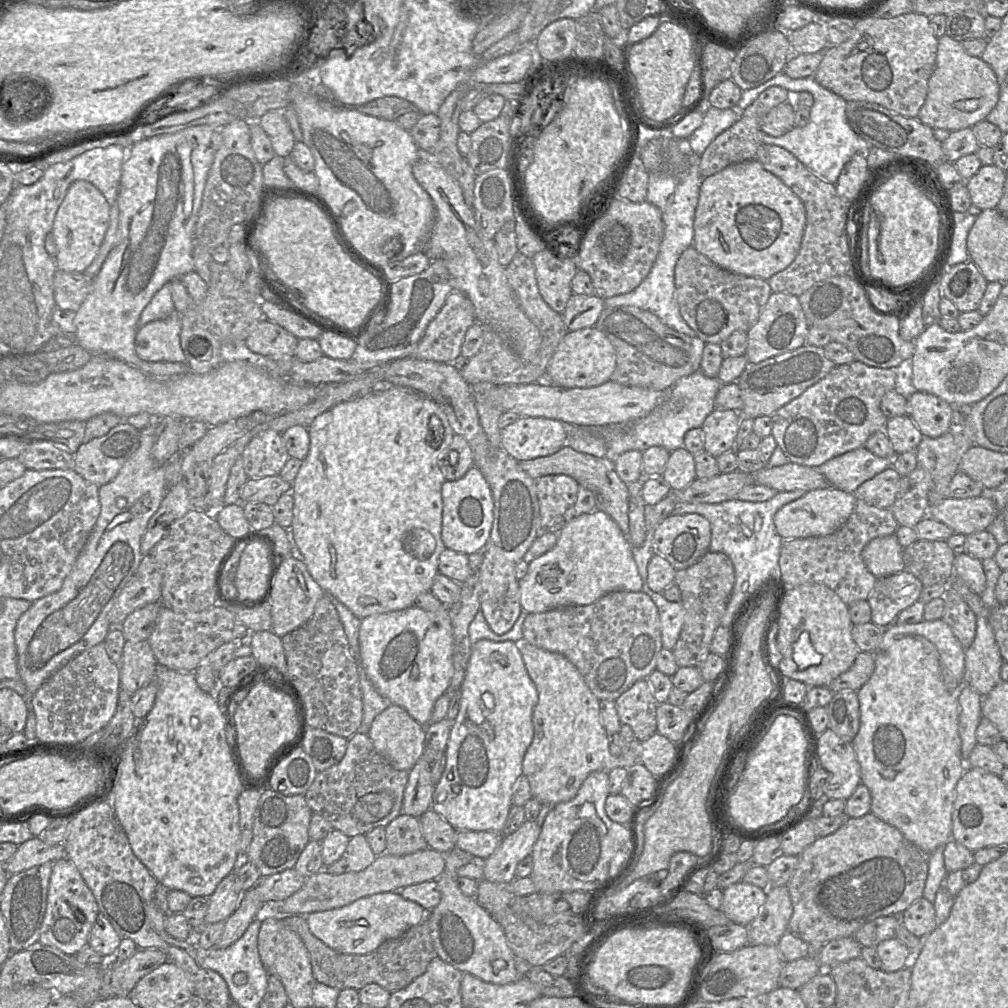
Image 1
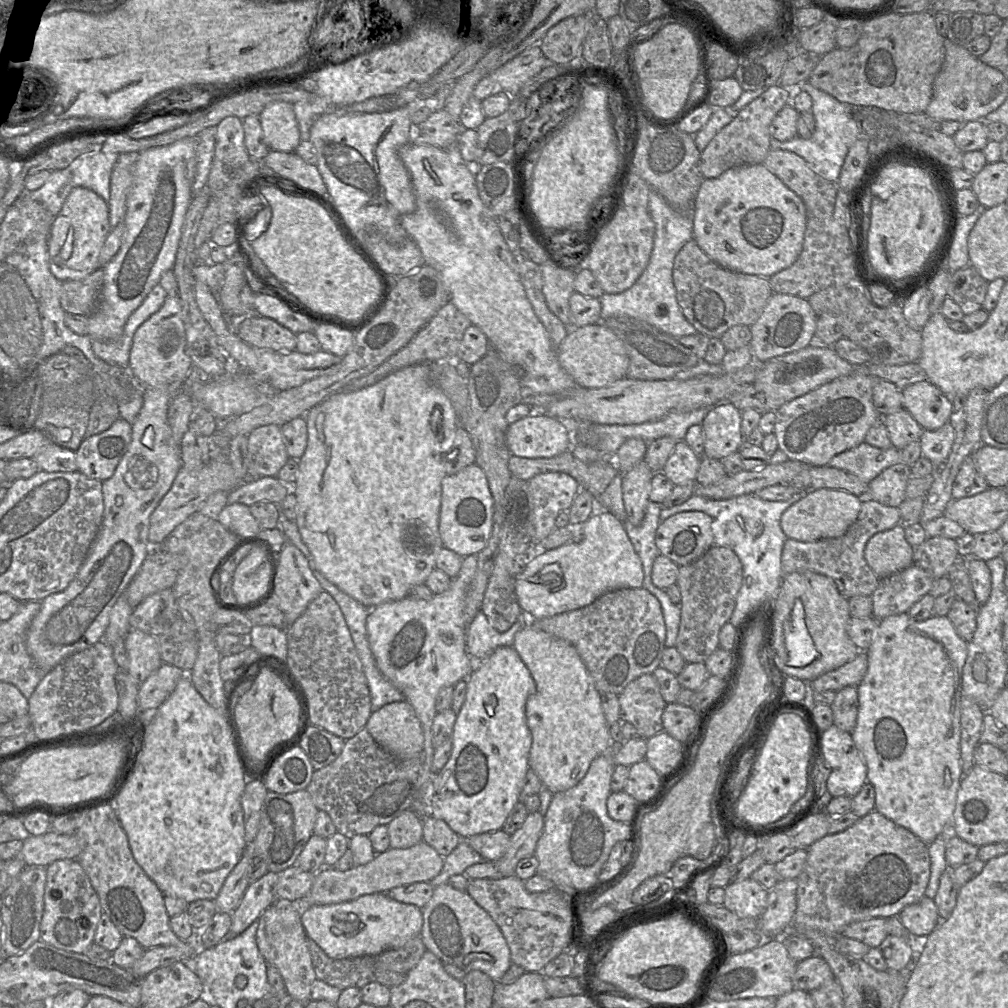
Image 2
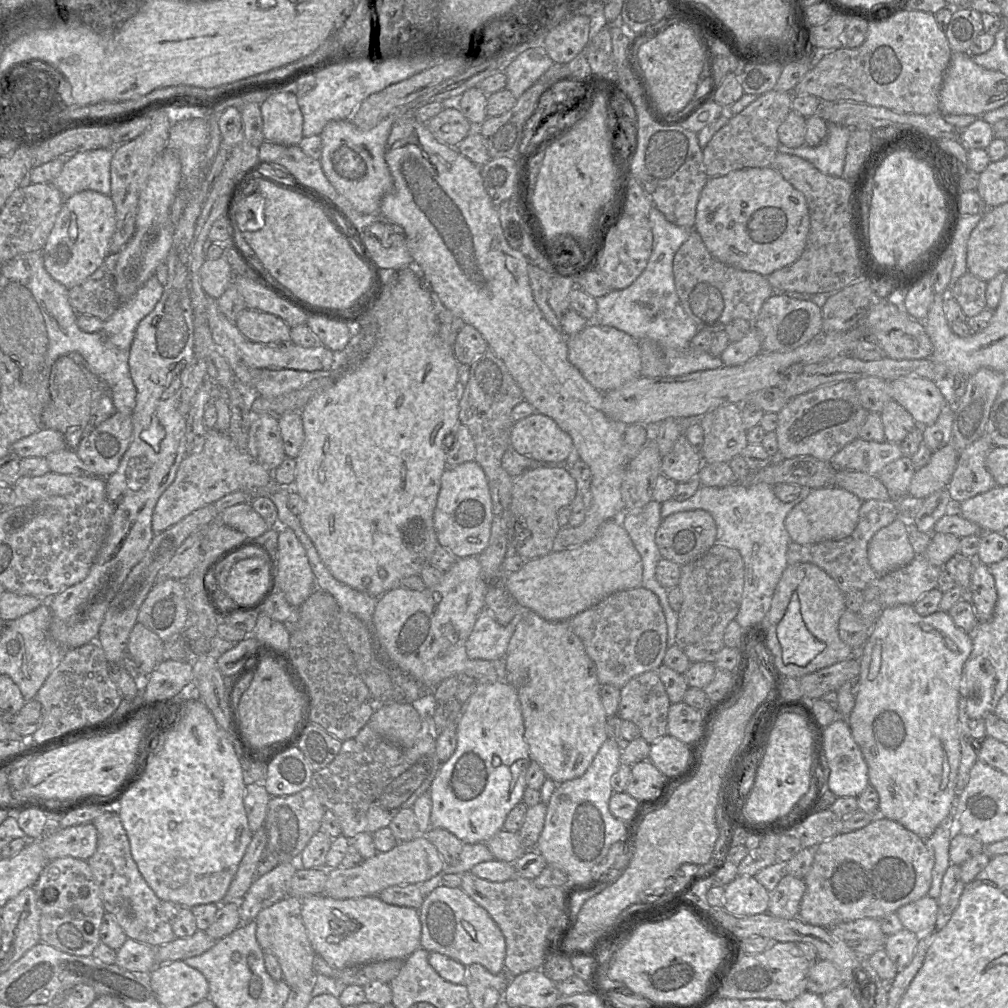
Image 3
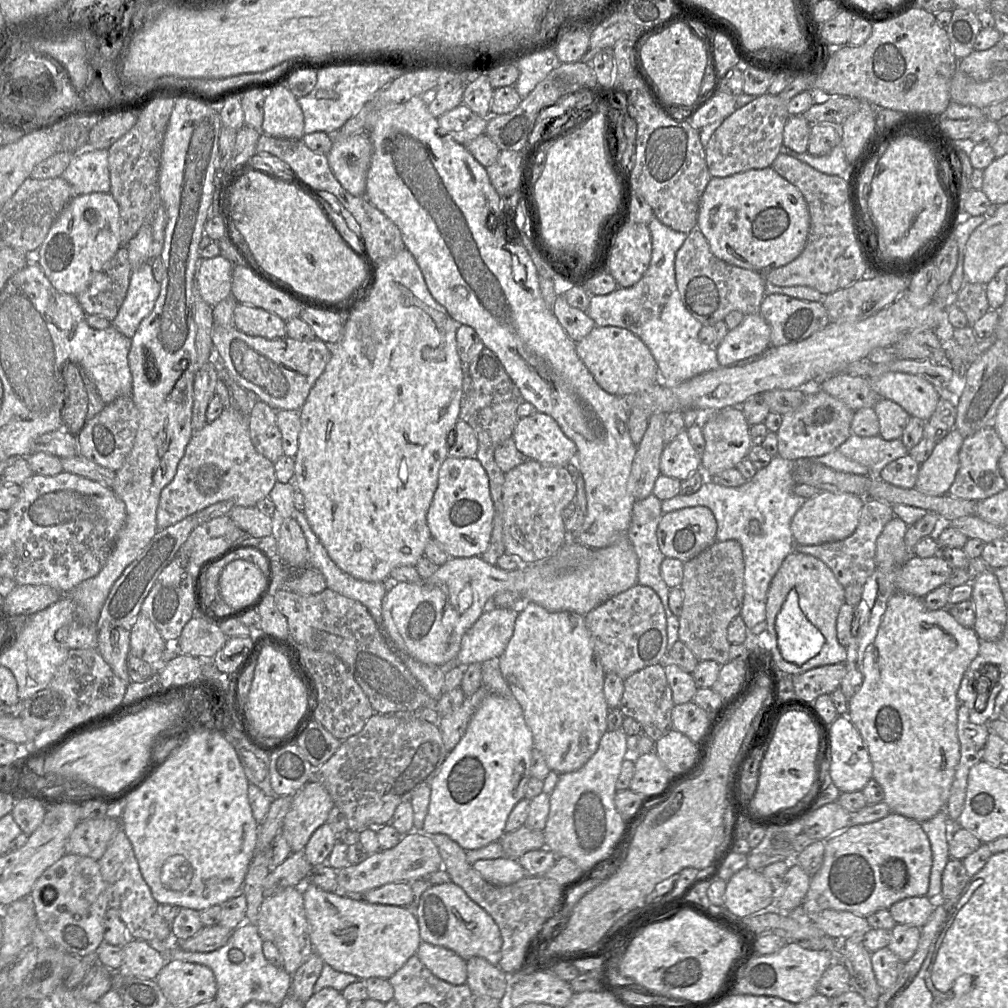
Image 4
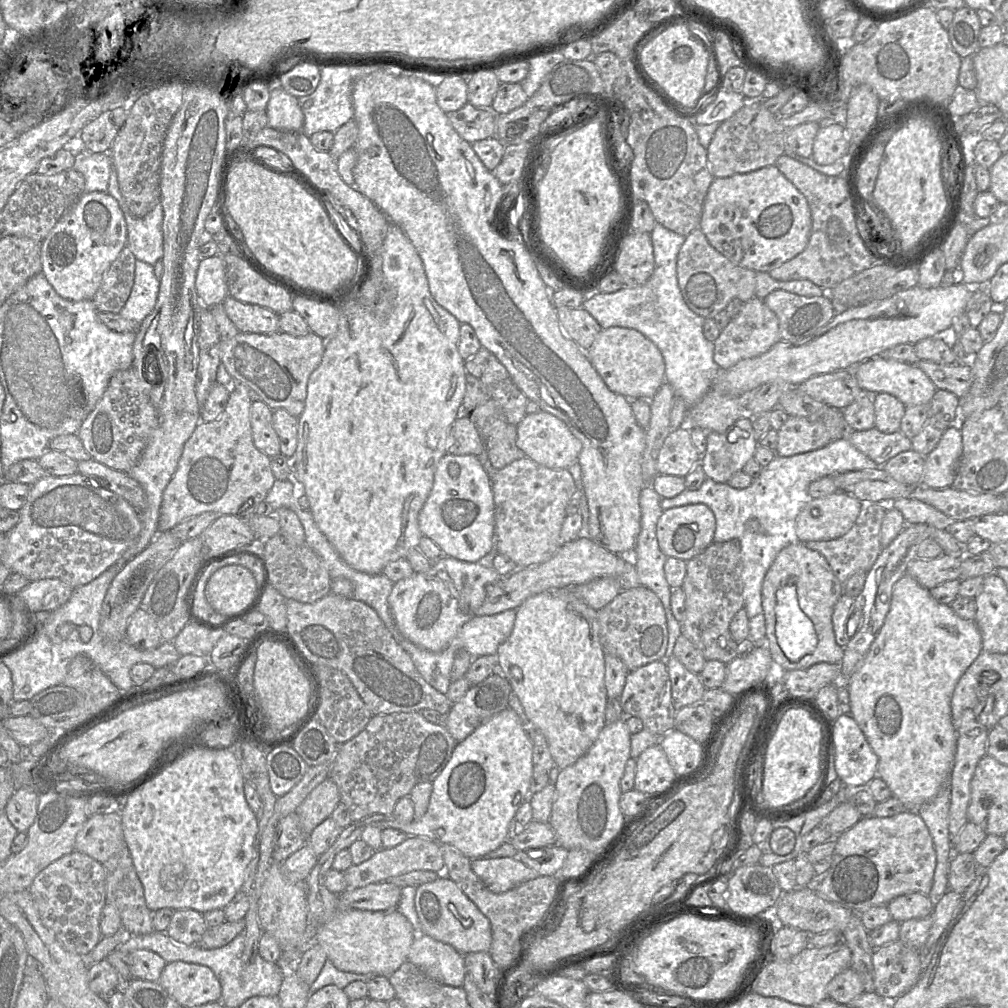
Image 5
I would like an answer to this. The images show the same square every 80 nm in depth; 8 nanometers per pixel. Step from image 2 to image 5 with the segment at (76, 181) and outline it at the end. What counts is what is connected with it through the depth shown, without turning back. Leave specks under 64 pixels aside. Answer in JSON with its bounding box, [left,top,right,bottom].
[72,150,112,192]

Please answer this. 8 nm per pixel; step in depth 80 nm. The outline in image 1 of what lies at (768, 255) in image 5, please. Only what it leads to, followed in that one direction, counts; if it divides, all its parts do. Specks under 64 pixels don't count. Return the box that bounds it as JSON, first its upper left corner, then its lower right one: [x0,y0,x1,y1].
[693,160,805,280]

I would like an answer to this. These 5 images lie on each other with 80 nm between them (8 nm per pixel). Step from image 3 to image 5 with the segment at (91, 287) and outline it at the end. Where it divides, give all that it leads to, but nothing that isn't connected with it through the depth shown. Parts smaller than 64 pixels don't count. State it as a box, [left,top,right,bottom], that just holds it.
[92,245,136,313]

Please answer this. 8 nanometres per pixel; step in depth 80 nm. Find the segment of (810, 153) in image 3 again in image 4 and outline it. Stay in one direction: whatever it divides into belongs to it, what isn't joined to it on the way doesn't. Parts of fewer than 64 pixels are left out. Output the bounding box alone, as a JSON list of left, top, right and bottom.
[780,142,849,176]

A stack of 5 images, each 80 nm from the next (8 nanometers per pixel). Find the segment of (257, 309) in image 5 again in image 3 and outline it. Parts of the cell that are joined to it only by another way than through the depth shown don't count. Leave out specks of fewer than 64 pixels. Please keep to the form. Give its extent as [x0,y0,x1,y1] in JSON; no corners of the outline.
[235,309,292,344]

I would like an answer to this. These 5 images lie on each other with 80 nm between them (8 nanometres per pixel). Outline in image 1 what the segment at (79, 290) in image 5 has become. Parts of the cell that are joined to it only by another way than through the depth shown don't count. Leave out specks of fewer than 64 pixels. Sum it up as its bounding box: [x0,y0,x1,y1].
[50,181,110,273]

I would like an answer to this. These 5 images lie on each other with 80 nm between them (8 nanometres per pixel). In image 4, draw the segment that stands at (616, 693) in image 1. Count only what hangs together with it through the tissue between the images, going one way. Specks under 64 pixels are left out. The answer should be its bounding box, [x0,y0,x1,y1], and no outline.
[584,583,667,680]

